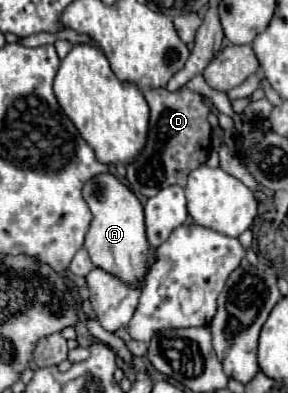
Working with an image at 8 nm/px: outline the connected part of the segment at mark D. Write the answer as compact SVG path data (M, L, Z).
M165 88L147 90L145 100L151 108L149 134L141 154L127 164L127 182L133 192L149 198L161 188L173 184L185 186L187 174L205 164L211 150L211 126L207 122L209 108L203 96L189 88L181 88L177 92L169 92Z

